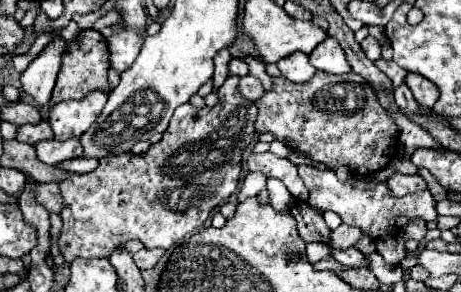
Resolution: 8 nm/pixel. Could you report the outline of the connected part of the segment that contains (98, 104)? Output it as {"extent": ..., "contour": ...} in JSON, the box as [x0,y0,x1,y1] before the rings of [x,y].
{"extent":[50,91,108,141],"contour":[[[92,91],[86,99],[80,101],[64,101],[50,109],[50,125],[58,141],[66,141],[72,137],[80,137],[90,129],[90,125],[98,119],[100,111],[106,105],[108,95],[102,91]]]}

